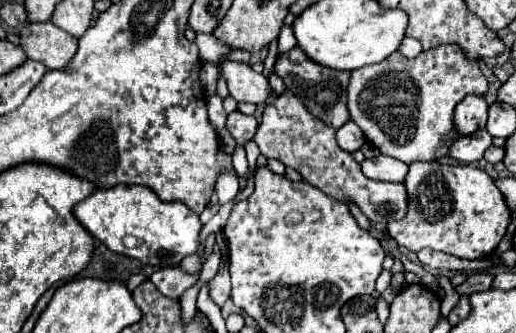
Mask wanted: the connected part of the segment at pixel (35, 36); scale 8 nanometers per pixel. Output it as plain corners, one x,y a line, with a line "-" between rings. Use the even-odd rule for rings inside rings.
36,22
22,28
20,46
30,60
42,62
48,70
54,70
68,66
78,50
78,38
66,34
52,22

